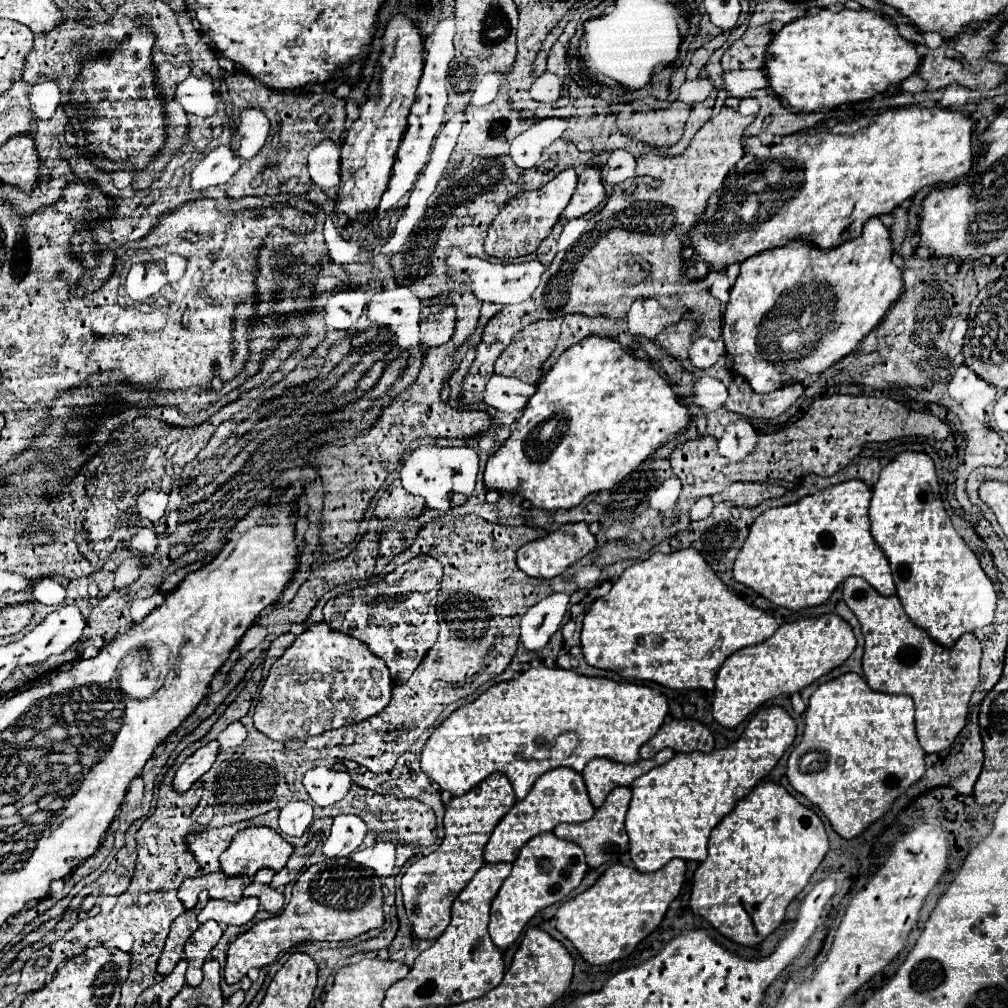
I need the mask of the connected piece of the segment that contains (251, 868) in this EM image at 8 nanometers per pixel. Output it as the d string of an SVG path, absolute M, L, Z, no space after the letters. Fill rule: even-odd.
M250 826L246 830L240 830L232 844L226 848L226 852L222 852L220 856L220 866L222 866L222 872L226 876L240 876L240 874L246 874L248 878L252 878L258 870L262 868L272 868L274 872L282 870L290 858L290 854L294 852L294 848L272 828L266 828L266 826Z

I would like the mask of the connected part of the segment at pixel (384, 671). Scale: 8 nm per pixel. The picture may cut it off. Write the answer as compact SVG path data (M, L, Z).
M326 622L310 624L284 652L284 656L272 664L270 674L260 690L260 700L254 708L254 726L268 738L282 742L322 734L376 716L388 706L390 690L392 680L386 664L378 656L374 656L358 638L330 630Z

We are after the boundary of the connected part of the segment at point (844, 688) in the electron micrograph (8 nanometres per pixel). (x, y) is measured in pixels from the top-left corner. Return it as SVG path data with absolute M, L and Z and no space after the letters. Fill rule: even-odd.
M848 672L818 686L804 720L804 736L790 754L786 776L798 794L822 810L844 840L858 838L924 776L926 754L916 738L910 696L874 692L862 676Z

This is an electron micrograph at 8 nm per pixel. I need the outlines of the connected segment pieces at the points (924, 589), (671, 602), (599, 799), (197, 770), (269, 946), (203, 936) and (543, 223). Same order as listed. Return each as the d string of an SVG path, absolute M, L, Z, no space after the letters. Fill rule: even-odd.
M902 452L894 462L890 462L880 472L878 484L872 488L868 518L870 534L874 542L878 542L878 548L884 552L884 556L888 558L896 584L896 594L906 614L918 628L926 630L934 642L938 642L944 648L950 648L962 634L992 624L996 610L994 584L980 568L976 554L954 530L938 494L938 478L930 456L922 452Z
M686 548L686 550L678 550L672 554L652 554L648 560L644 562L636 562L630 568L624 570L624 574L612 582L612 590L606 594L606 598L600 598L592 604L590 612L584 618L584 626L582 626L582 654L586 658L586 662L594 668L602 668L602 670L612 670L618 672L622 678L626 680L650 680L650 682L658 682L666 688L672 690L714 690L714 682L716 682L716 674L720 670L720 666L724 664L724 660L734 654L740 648L746 646L754 646L758 642L768 640L776 630L778 630L778 620L770 614L766 614L764 610L758 610L750 604L746 604L738 594L734 594L718 576L716 572L706 564L706 560L702 560L702 554L694 548Z
M666 748L666 750L658 752L654 758L638 760L634 764L620 764L620 762L612 762L608 758L590 760L586 764L586 768L582 770L582 776L584 776L584 782L588 786L588 794L590 794L594 808L600 808L604 804L606 796L614 788L630 786L638 776L650 772L656 766L666 764L672 756L674 756L674 750Z
M210 742L196 750L190 758L184 760L184 764L178 768L176 778L174 778L174 790L176 792L186 792L204 772L208 772L220 752L218 742Z
M350 858L312 864L300 874L288 906L278 916L254 924L248 932L240 934L230 944L226 954L224 980L228 984L236 984L248 974L248 970L274 962L280 952L286 952L290 946L306 940L342 942L352 940L372 928L380 928L384 924L382 902L382 884L372 868L360 866Z
M210 920L202 924L186 942L184 946L184 958L188 960L188 970L186 970L186 984L188 986L198 986L202 982L202 964L208 960L210 950L218 944L222 936L220 926Z
M574 168L562 170L554 180L550 180L546 186L530 192L522 192L514 196L502 210L500 214L490 222L486 240L484 240L484 250L488 256L502 258L502 260L514 260L526 254L532 254L544 238L550 236L552 226L558 222L562 210L568 206L574 186L576 186L576 172Z

